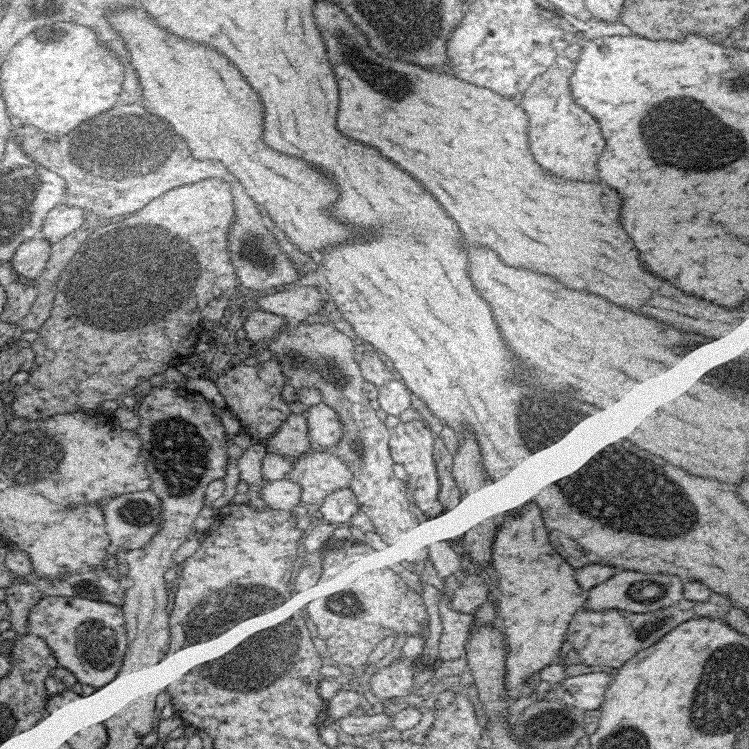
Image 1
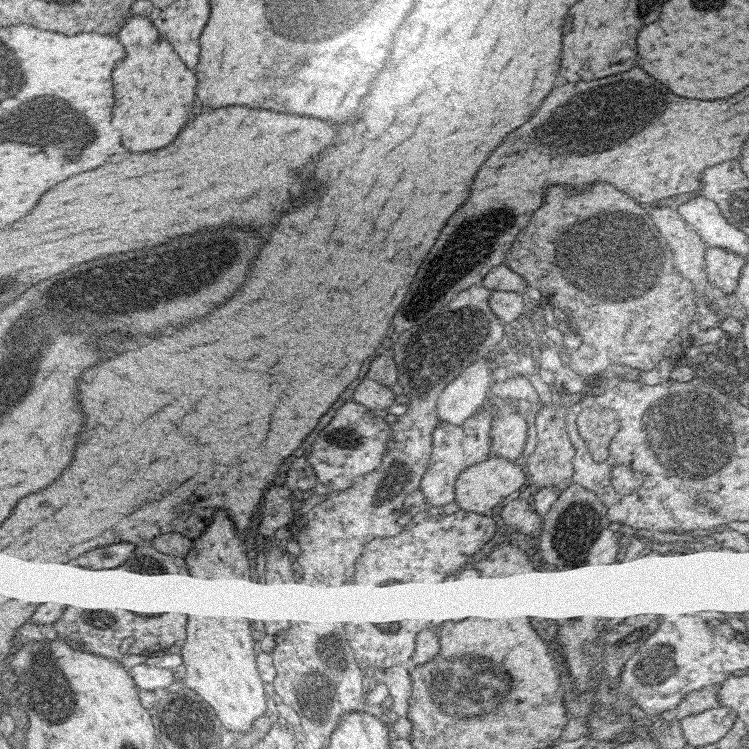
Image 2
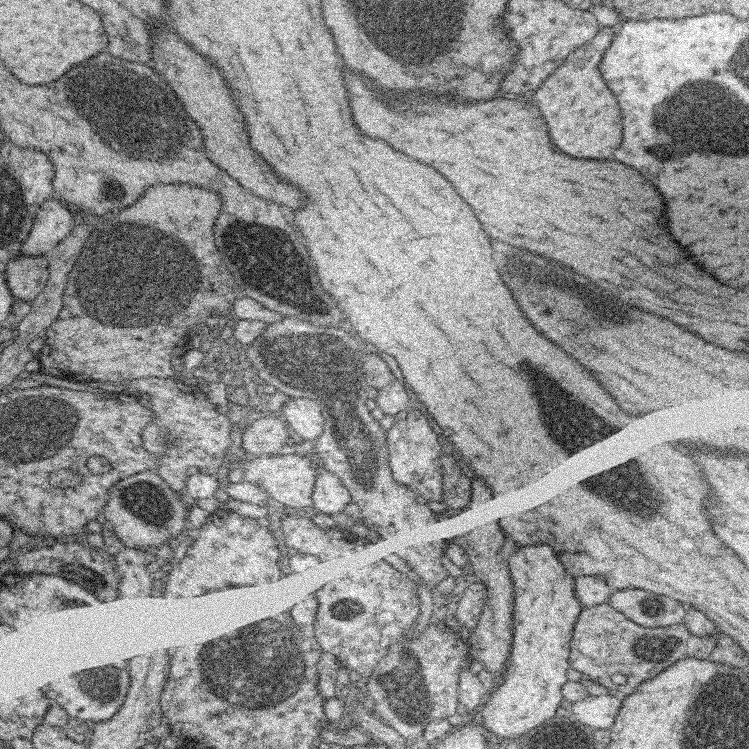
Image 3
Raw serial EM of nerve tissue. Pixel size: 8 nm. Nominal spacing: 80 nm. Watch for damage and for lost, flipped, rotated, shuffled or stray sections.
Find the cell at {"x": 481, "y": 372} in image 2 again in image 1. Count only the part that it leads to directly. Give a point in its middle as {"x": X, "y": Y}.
{"x": 324, "y": 425}

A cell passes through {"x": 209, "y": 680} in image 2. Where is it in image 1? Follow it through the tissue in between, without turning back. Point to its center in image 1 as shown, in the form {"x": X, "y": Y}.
{"x": 538, "y": 598}

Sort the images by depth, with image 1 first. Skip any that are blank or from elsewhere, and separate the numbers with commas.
1, 3, 2

